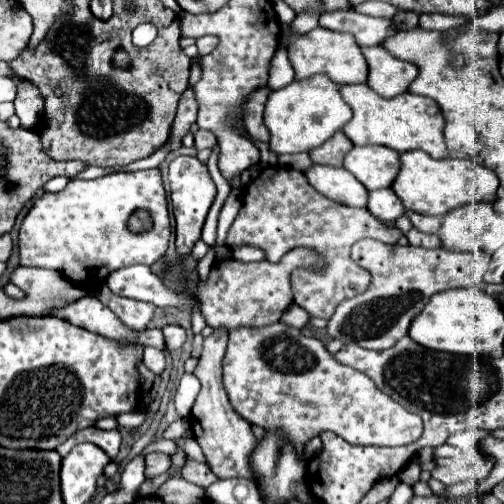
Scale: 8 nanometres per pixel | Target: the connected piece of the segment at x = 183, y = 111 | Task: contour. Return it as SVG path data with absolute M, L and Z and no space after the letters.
M192 64L190 66L190 82L188 82L188 88L184 90L182 98L180 98L180 104L178 104L178 116L172 124L170 133L170 151L177 150L182 145L182 138L184 134L188 132L190 124L196 120L196 114L198 114L198 102L196 102L196 96L194 96L194 86L196 82L200 80L202 76L202 68Z

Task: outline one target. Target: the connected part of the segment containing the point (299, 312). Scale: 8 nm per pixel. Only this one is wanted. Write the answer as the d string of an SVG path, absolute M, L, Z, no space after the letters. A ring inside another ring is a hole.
M292 304L292 306L282 314L282 318L280 318L282 324L294 326L294 328L304 328L304 326L308 324L308 320L310 320L310 316L308 316L300 306L296 306L296 304Z

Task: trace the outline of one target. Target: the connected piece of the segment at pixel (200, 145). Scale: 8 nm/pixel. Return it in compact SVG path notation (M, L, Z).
M198 130L194 134L196 140L196 150L204 150L204 148L214 148L216 146L216 136L210 130Z

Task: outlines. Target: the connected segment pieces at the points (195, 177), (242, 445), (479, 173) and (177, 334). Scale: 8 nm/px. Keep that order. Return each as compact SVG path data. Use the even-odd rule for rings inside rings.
M182 156L174 158L169 164L168 180L170 183L170 197L174 210L174 218L176 218L176 248L180 254L190 254L190 248L194 246L194 242L200 238L202 232L202 224L206 220L206 214L214 202L216 196L216 184L210 178L208 166L198 162L198 158L194 156Z
M214 330L212 336L204 338L204 350L202 350L200 362L194 370L202 388L194 402L194 416L190 422L192 422L194 440L204 450L208 466L218 478L242 476L242 478L252 480L252 472L248 472L248 456L252 452L252 446L256 446L256 438L250 430L250 422L244 420L232 408L232 404L226 396L226 390L222 386L222 358L226 352L226 340L228 340L228 330Z
M408 150L400 154L400 172L392 184L392 190L402 200L404 208L418 214L444 216L452 208L470 202L490 202L496 200L498 180L496 174L472 158L442 158L434 160L422 150Z
M164 326L164 340L166 340L166 352L180 350L182 344L186 342L186 332L182 326Z

